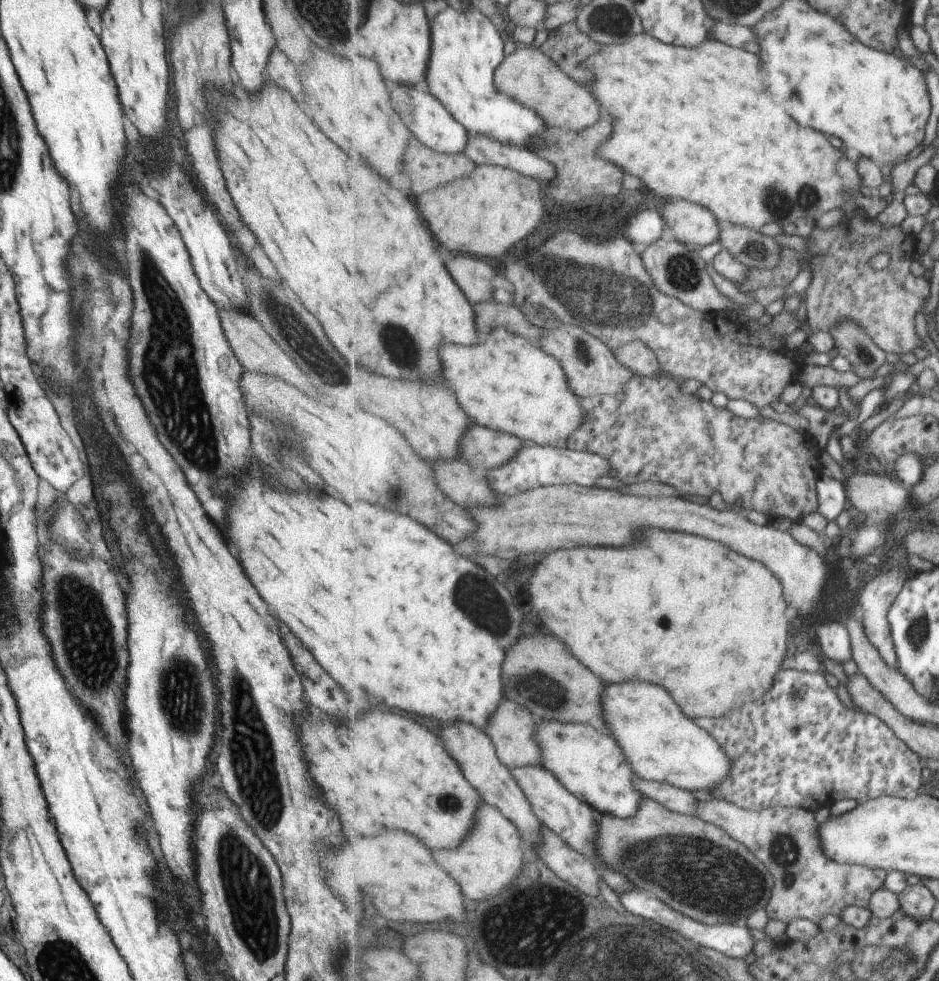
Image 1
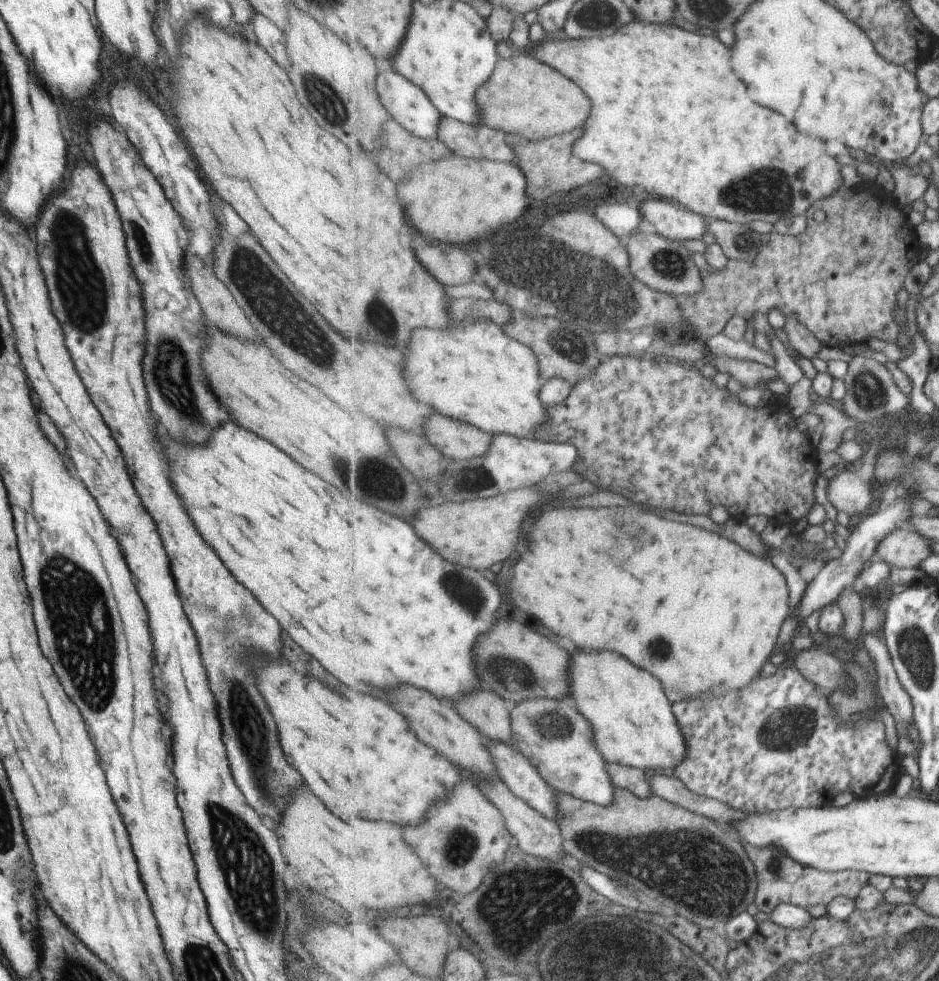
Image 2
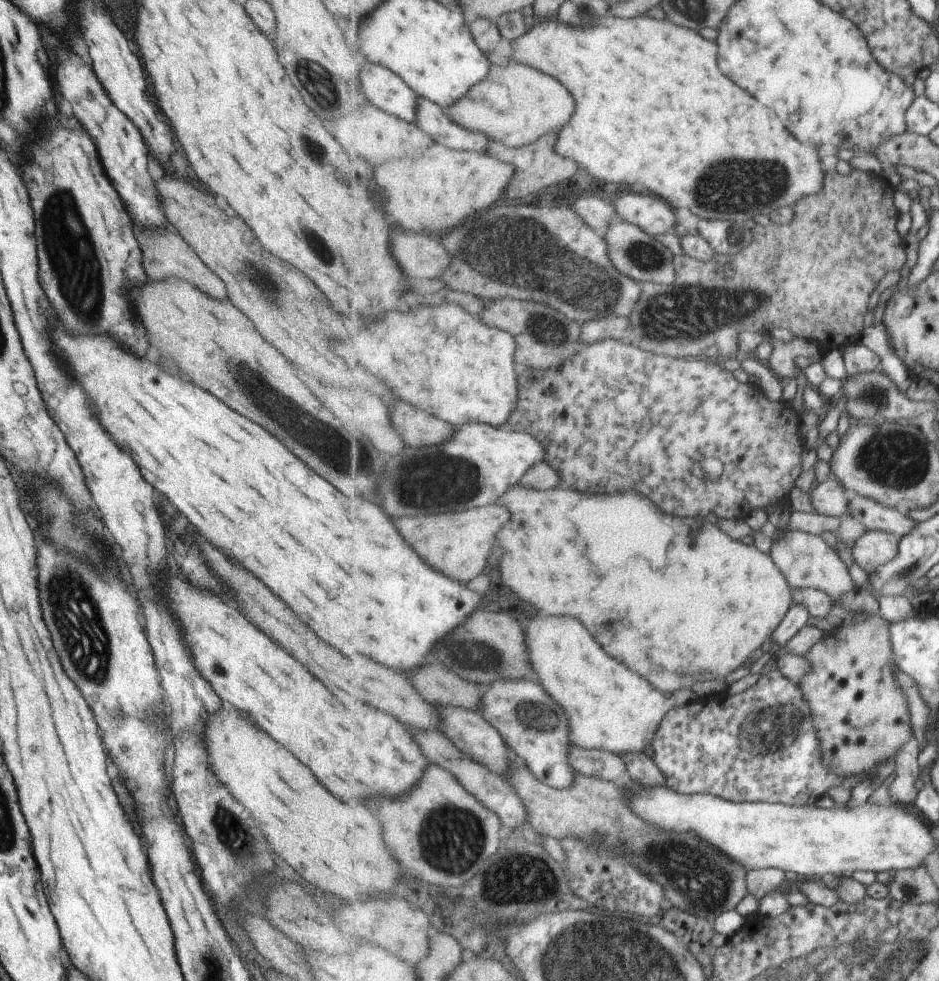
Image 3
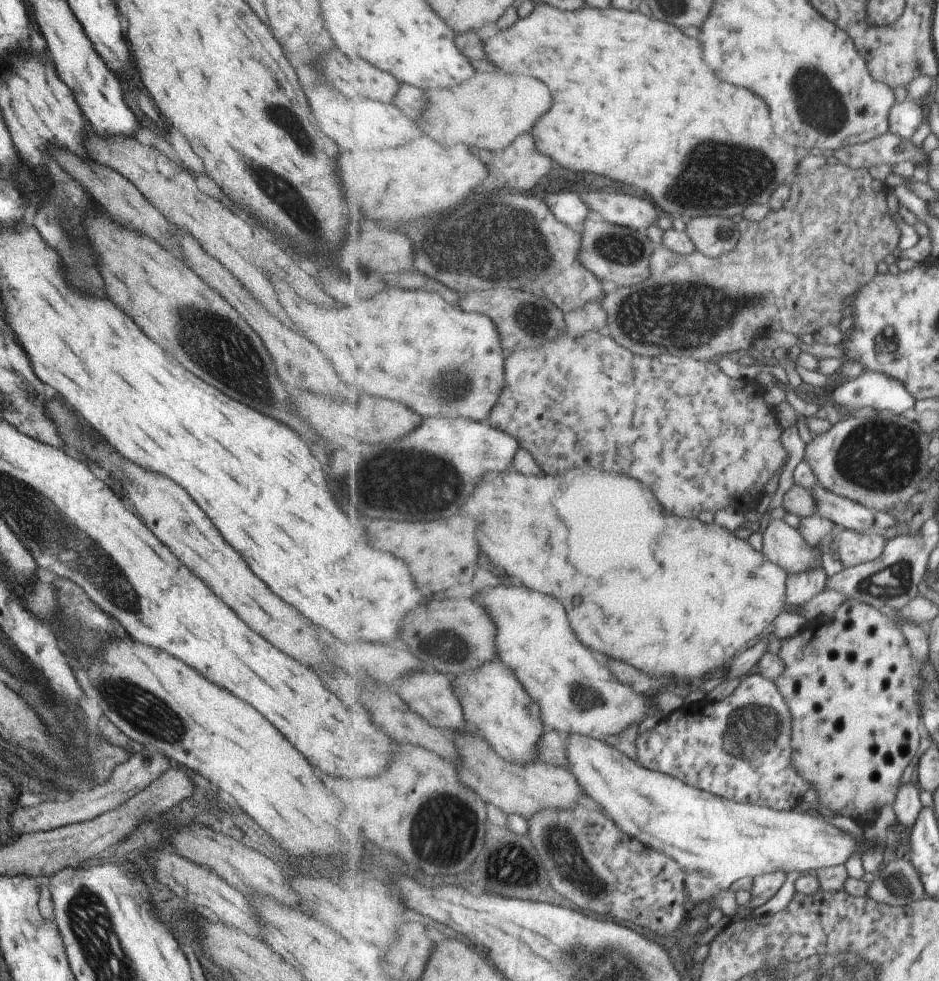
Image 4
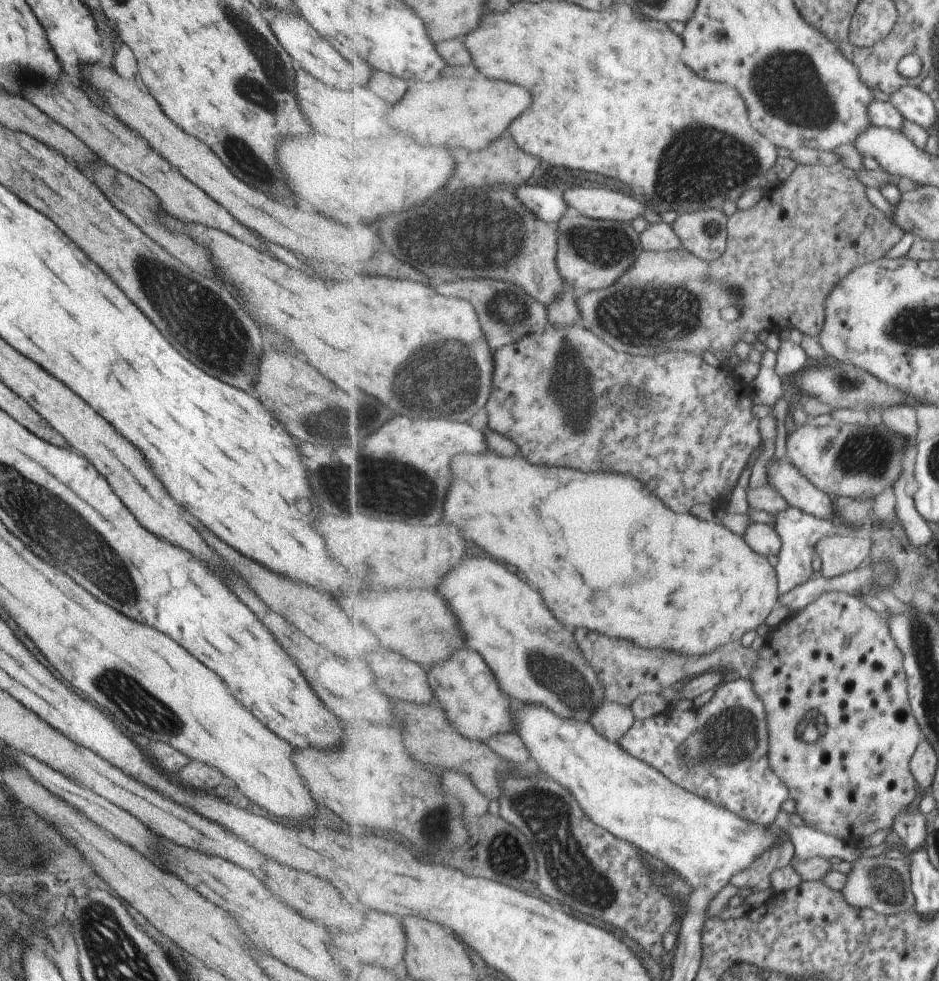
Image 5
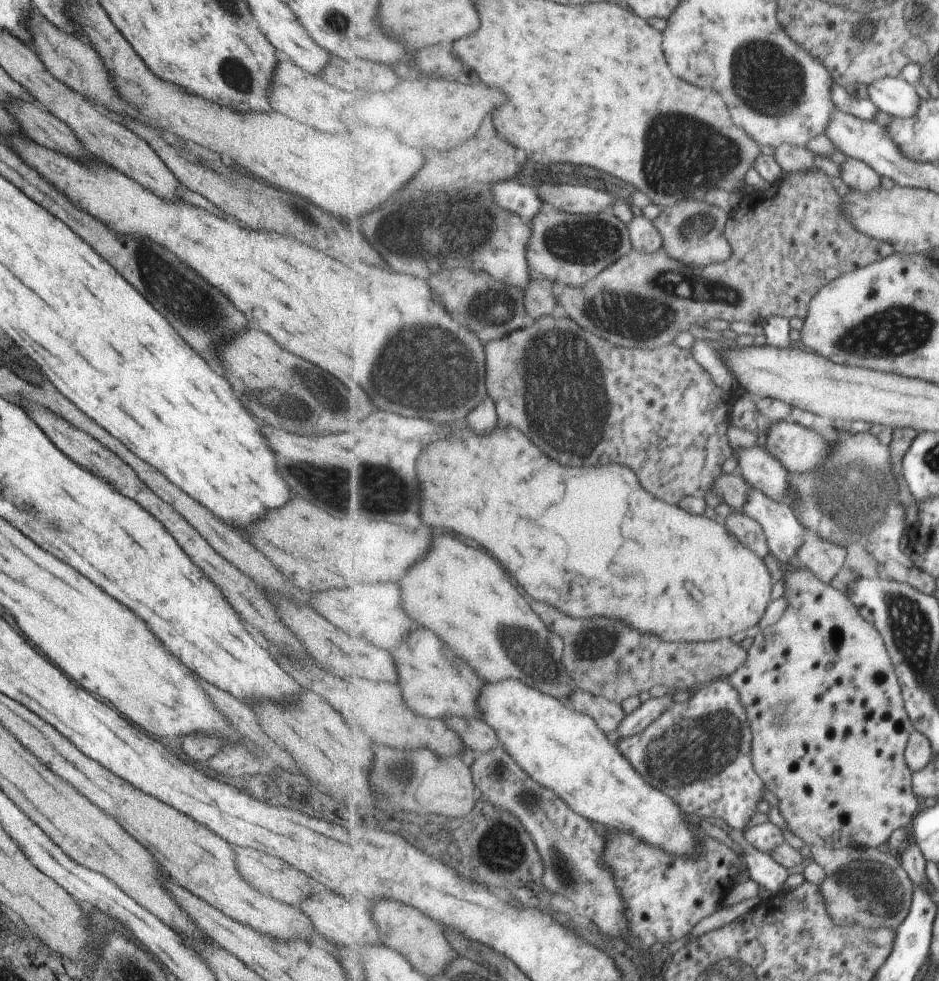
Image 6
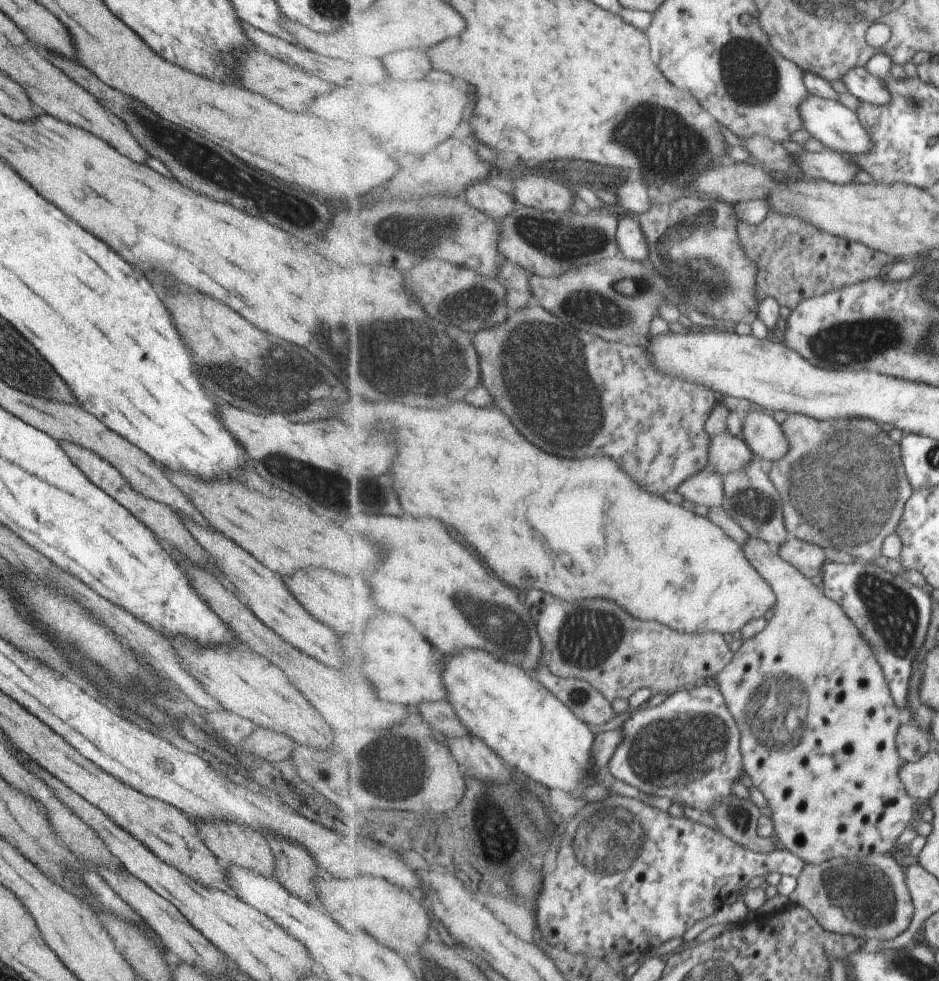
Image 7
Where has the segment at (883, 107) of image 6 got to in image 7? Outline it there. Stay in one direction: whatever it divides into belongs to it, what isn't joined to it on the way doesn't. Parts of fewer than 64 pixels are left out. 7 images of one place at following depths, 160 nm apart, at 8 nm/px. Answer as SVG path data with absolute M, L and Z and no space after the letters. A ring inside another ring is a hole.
M865 67L853 68L842 78L841 82L861 102L872 102L876 105L890 103L892 97L886 88L886 80L869 74Z

